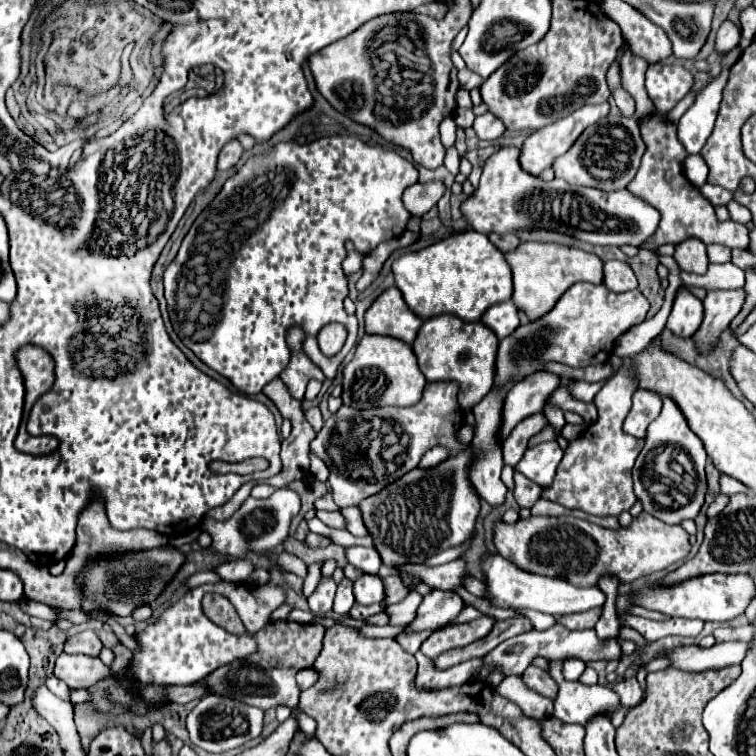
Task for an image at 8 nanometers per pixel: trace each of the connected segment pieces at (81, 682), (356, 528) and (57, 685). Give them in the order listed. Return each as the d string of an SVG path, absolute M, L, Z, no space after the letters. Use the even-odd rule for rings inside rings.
M61 653L61 657L57 659L55 677L65 681L73 689L89 689L105 679L117 681L117 673L113 673L107 665L103 665L101 659L89 655L67 655L67 653Z
M347 507L347 509L341 509L341 513L345 515L347 529L349 529L353 535L369 535L359 507Z
M49 677L49 679L47 679L47 685L51 687L51 691L53 691L59 699L65 699L65 701L69 701L69 703L71 703L71 699L69 699L69 697L71 697L69 687L67 687L67 697L63 697L63 695L65 695L65 683L61 683L61 681L59 681L59 679L55 679L55 677Z

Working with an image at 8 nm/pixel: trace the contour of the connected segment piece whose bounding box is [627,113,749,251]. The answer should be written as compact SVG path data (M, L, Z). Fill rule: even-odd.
M651 113L651 117L647 117L647 119L643 117L643 121L639 121L639 127L641 127L641 137L647 145L647 151L643 155L639 173L635 175L631 185L627 185L627 189L631 193L635 193L635 197L639 197L639 199L647 201L651 207L655 207L661 215L657 231L647 241L643 241L641 247L655 251L657 247L661 247L665 243L675 245L687 237L697 237L705 245L719 243L729 249L733 249L733 247L745 249L749 243L749 229L731 219L719 221L715 217L715 209L713 209L711 201L705 199L701 195L699 187L695 187L685 177L683 161L687 159L687 151L683 149L683 145L679 145L679 137L675 133L675 123L667 121L659 113Z

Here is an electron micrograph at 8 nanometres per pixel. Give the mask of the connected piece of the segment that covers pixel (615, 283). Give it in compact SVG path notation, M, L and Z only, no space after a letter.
M613 259L613 261L605 263L603 283L607 285L607 289L611 289L615 293L631 291L631 289L635 289L635 273L627 263Z

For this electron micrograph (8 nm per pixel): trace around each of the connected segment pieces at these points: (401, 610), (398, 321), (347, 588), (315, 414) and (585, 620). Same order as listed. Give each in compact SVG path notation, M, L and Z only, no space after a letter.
M409 593L401 603L387 605L383 611L389 617L389 625L407 625L407 623L411 623L415 613L417 613L417 607L419 607L421 599L423 597L419 593Z
M389 287L381 293L365 313L367 333L397 337L405 343L413 343L423 319L417 317L401 297L397 287Z
M343 579L337 587L337 595L335 595L335 603L333 603L333 611L339 615L347 615L349 609L353 607L355 597L353 597L353 581L351 579Z
M311 407L305 411L305 419L313 425L315 431L319 431L323 427L323 415L321 415L321 409L319 407Z
M603 607L591 609L591 611L583 611L583 613L563 615L563 617L557 619L557 623L561 623L567 629L589 629L589 627L595 627L595 623L599 621L601 613L603 613Z

